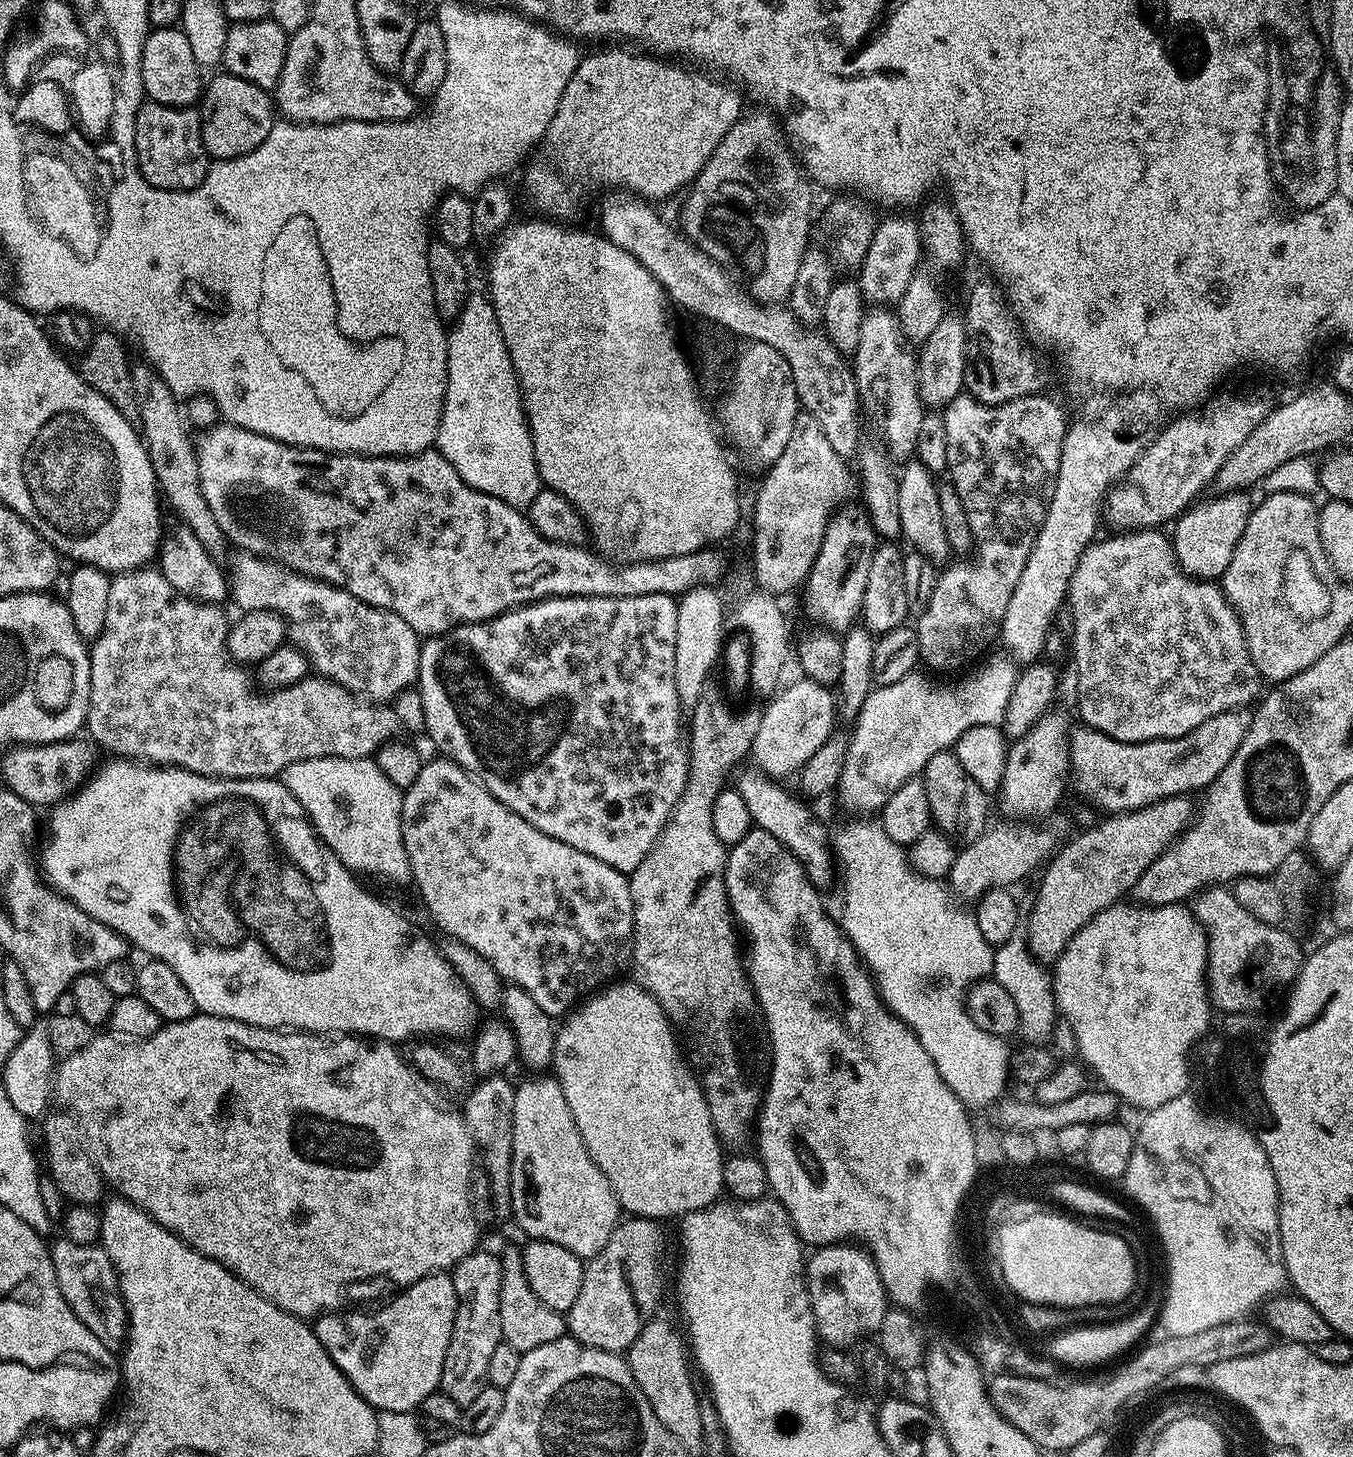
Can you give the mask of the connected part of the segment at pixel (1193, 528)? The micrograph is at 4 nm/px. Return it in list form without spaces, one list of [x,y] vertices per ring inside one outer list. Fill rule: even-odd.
[[[1247,491],[1216,494],[1213,500],[1201,499],[1188,511],[1180,513],[1174,524],[1176,533],[1171,533],[1170,539],[1176,561],[1187,576],[1213,582],[1223,577],[1226,566],[1230,566],[1230,558],[1234,558],[1238,538],[1242,538],[1242,530],[1246,530],[1246,522],[1250,522],[1254,500],[1248,495]]]

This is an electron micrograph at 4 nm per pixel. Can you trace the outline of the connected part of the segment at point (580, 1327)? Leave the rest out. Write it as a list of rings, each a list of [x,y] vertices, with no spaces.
[[[628,1218],[616,1225],[614,1234],[610,1234],[610,1242],[606,1242],[606,1246],[602,1246],[602,1250],[584,1265],[582,1290],[578,1290],[574,1306],[570,1306],[566,1313],[567,1335],[591,1348],[617,1354],[627,1353],[642,1326],[657,1315],[656,1303],[660,1300],[660,1243],[664,1240],[664,1232],[660,1228],[663,1227],[657,1221],[643,1218]]]

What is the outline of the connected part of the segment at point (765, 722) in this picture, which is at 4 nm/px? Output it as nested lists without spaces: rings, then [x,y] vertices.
[[[807,678],[799,679],[793,684],[785,683],[760,712],[758,734],[754,738],[750,760],[766,776],[784,778],[780,776],[799,773],[814,750],[818,750],[818,746],[822,746],[837,727],[837,697],[833,689]]]

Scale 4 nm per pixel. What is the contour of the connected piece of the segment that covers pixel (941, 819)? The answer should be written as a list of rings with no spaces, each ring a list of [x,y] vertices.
[[[955,751],[934,754],[934,758],[926,762],[922,779],[926,786],[926,798],[930,802],[932,824],[939,831],[945,832],[953,841],[961,845],[974,842],[985,832],[986,825],[989,823],[989,793],[984,792],[982,786],[978,786],[978,782],[974,782],[974,778],[966,774],[966,770],[962,770],[962,762],[958,762]]]

